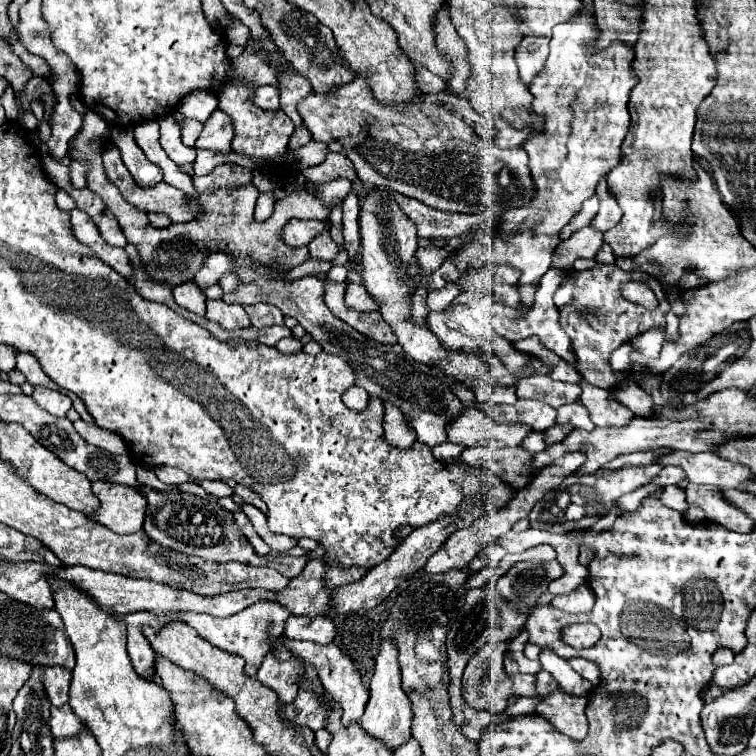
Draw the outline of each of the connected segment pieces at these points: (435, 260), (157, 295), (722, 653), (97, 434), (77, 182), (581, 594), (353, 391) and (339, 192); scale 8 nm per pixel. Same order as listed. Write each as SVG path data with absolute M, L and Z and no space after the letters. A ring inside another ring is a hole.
M419 248L417 252L417 258L419 258L419 266L421 266L421 272L435 272L443 258L447 258L449 250L443 250L443 248Z
M131 244L125 246L125 252L129 254L129 262L131 262L131 266L133 266L133 280L131 280L131 284L135 286L135 290L137 290L143 298L147 298L147 300L151 300L151 302L161 302L161 304L169 306L171 310L175 310L177 314L181 314L183 318L189 318L191 312L187 312L187 310L183 310L183 308L179 308L179 306L175 304L175 300L173 300L169 288L159 288L159 284L151 284L151 282L145 280L143 270L141 270L143 266L139 264L139 254L135 252L135 248L131 248Z
M719 648L715 654L713 654L713 664L715 666L730 665L734 662L735 655L728 649Z
M83 420L73 422L73 426L75 426L75 430L79 432L79 436L85 442L89 442L93 446L99 446L103 450L109 450L111 454L123 454L123 452L127 454L127 446L125 446L125 442L123 442L123 438L119 434L113 434L113 432L97 428L97 426L89 426Z
M79 162L69 164L69 180L75 188L85 188L85 184L83 184L83 164L79 164Z
M581 584L579 588L575 588L569 594L555 596L551 604L563 612L572 614L585 613L587 610L591 610L591 606L595 604L595 594L591 592L589 584Z
M353 386L349 388L345 394L343 394L343 404L349 408L349 410L355 410L355 412L363 412L367 408L367 392L359 386Z
M339 178L339 180L327 182L327 184L317 184L315 190L319 192L319 196L321 196L321 200L323 200L325 204L335 206L337 202L341 202L341 200L349 194L349 190L351 190L351 182L345 180L345 178Z

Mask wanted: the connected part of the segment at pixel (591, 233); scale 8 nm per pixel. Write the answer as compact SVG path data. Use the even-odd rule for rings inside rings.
M585 226L573 232L569 240L561 242L561 248L565 254L563 254L563 264L559 264L559 270L569 270L573 266L573 260L577 260L579 256L593 258L599 252L601 244L603 244L601 234L591 226Z

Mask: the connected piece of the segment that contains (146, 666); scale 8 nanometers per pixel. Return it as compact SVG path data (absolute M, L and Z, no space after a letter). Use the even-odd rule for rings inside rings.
M133 612L127 616L119 616L127 622L127 652L135 671L140 676L153 680L155 674L155 654L143 636L141 628L149 624L151 628L159 628L159 618L151 616L151 612Z

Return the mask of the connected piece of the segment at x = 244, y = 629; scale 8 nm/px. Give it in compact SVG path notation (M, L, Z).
M257 602L229 618L213 618L209 614L187 612L187 614L167 614L165 622L181 620L181 622L189 624L191 628L195 628L199 632L199 636L203 636L207 642L219 646L221 650L227 650L231 654L245 658L245 674L255 678L265 654L271 650L271 644L267 640L267 624L273 624L273 628L283 628L287 616L289 616L289 610L285 606L281 606L279 602Z

